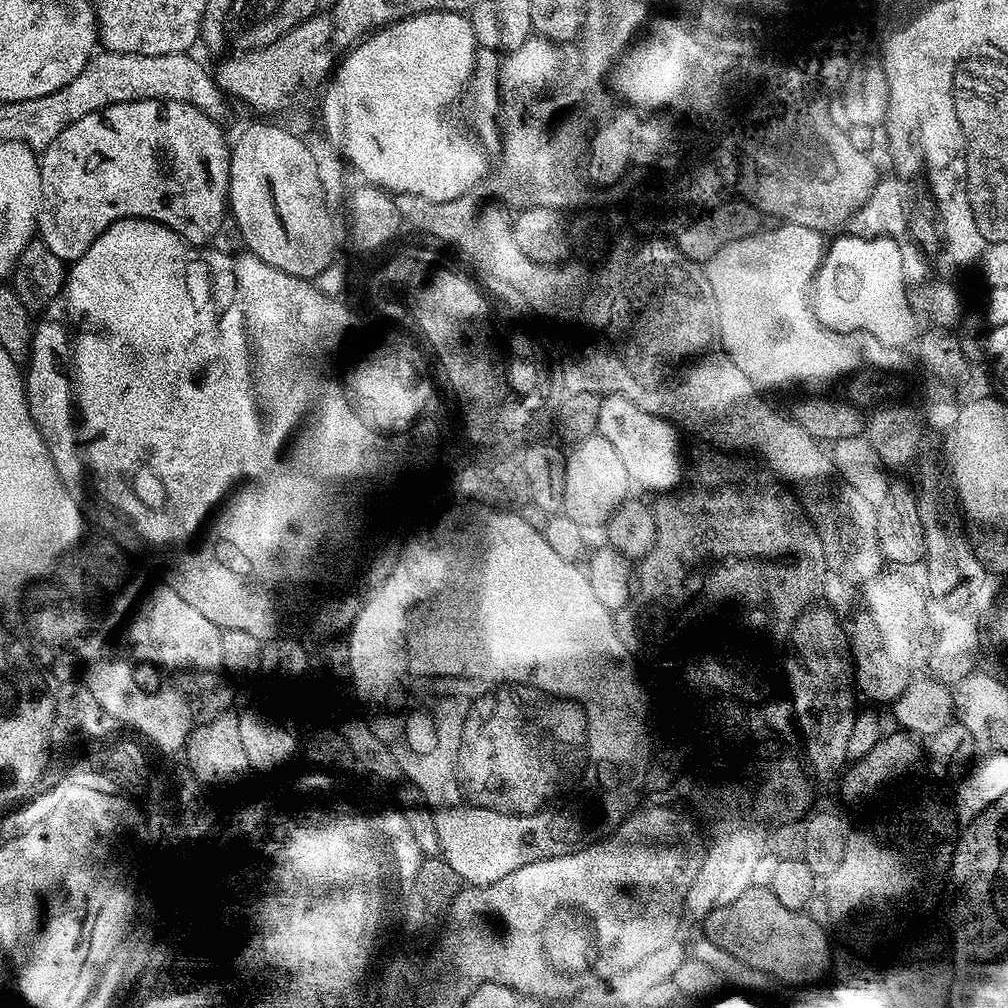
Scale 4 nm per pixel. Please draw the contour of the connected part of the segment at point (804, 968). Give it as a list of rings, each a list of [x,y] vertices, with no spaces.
[[[771,888],[746,890],[738,902],[719,908],[702,921],[703,939],[709,940],[754,970],[764,971],[773,981],[784,984],[812,986],[828,972],[832,952],[828,949],[825,925],[812,920],[804,912],[786,910]]]

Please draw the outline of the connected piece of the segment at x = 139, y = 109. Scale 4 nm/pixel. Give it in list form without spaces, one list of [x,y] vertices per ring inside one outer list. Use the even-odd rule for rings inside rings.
[[[135,100],[134,102],[122,102],[121,104],[111,104],[97,112],[86,114],[78,118],[50,146],[46,146],[39,153],[39,164],[41,170],[41,202],[39,212],[38,240],[50,250],[59,260],[74,262],[90,250],[90,246],[106,229],[114,222],[119,220],[152,220],[156,224],[166,226],[174,230],[188,244],[197,246],[211,245],[214,238],[214,230],[225,227],[226,213],[228,206],[228,183],[230,182],[230,140],[224,137],[224,132],[220,129],[221,125],[202,110],[198,110],[189,104],[174,102],[173,100]]]

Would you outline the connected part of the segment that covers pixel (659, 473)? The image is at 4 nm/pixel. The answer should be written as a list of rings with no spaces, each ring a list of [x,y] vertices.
[[[605,396],[600,402],[596,430],[618,453],[622,466],[626,466],[628,483],[633,489],[641,488],[644,492],[668,494],[671,493],[668,492],[671,488],[681,487],[686,476],[686,464],[684,468],[683,462],[680,461],[681,433],[671,420],[646,414],[646,410],[638,410],[638,406],[621,396]]]

